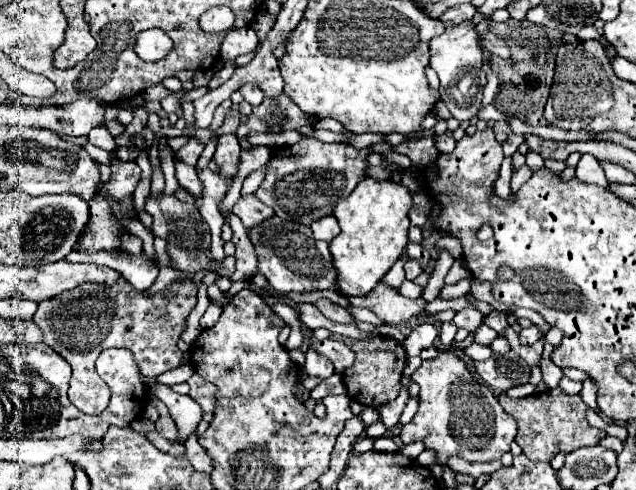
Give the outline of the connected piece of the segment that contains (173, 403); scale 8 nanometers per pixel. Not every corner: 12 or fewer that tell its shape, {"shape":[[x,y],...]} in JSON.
{"shape":[[157,382],[153,396],[171,412],[179,438],[201,422],[201,406]]}

